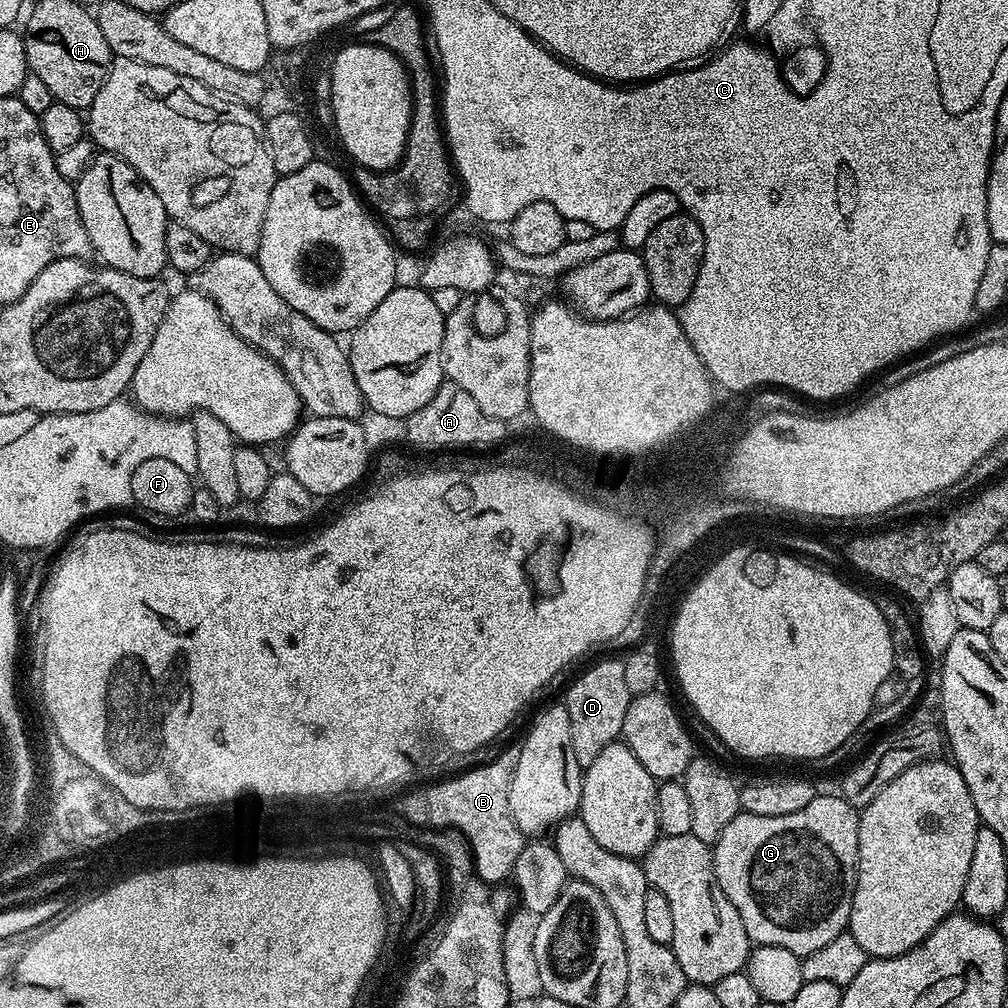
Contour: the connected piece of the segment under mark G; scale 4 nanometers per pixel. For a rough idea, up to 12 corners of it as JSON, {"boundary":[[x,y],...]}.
{"boundary":[[741,810],[714,874],[753,945],[848,927],[860,813]]}

